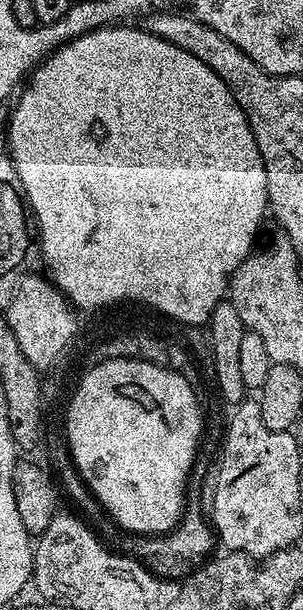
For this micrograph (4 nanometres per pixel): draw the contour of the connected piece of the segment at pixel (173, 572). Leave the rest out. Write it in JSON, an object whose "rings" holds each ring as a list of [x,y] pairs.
{"rings":[[[61,448],[54,454],[54,466],[53,469],[58,469],[57,477],[60,479],[60,486],[63,491],[66,490],[70,493],[72,501],[78,505],[77,513],[81,515],[83,519],[111,547],[118,548],[121,543],[125,547],[125,551],[132,551],[133,557],[139,559],[143,566],[150,571],[151,574],[157,576],[159,579],[165,580],[165,578],[176,578],[176,580],[182,580],[187,575],[193,573],[202,563],[215,553],[214,542],[216,546],[216,534],[212,529],[211,523],[208,521],[208,514],[202,511],[202,498],[198,494],[191,493],[189,497],[185,499],[184,509],[182,517],[177,526],[173,530],[159,534],[157,536],[138,536],[135,537],[133,533],[127,532],[119,528],[113,521],[108,520],[107,515],[104,513],[101,504],[99,504],[94,493],[90,491],[89,486],[86,485],[85,480],[82,479],[82,475],[78,473],[73,458],[70,457],[69,449]]]}

